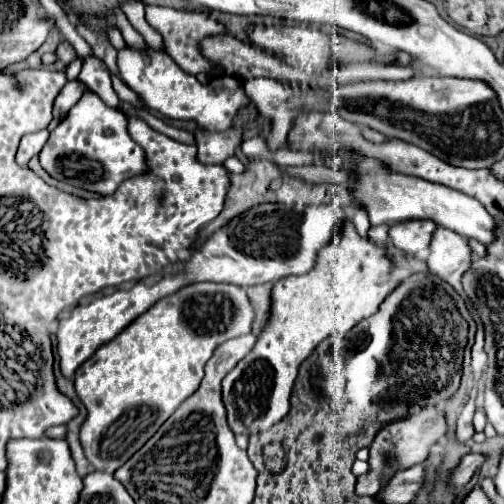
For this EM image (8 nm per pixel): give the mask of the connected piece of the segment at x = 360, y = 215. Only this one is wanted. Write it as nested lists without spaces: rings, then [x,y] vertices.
[[[353,204],[353,216],[351,216],[351,220],[353,220],[357,232],[361,236],[367,236],[367,230],[369,230],[371,224],[369,224],[369,216],[367,216],[365,208],[361,208],[361,204]]]

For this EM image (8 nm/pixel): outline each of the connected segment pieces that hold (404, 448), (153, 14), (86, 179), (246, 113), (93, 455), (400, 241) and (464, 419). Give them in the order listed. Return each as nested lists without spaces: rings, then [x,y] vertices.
[[[429,406],[429,408],[421,408],[417,414],[411,414],[407,418],[401,418],[397,422],[391,422],[391,424],[385,424],[373,444],[369,446],[371,450],[371,456],[369,456],[369,466],[371,466],[371,472],[367,476],[359,476],[357,478],[357,486],[355,486],[355,492],[357,496],[375,496],[377,490],[379,490],[379,482],[381,482],[381,472],[383,472],[383,462],[393,454],[395,460],[397,460],[397,470],[405,470],[405,468],[411,468],[415,464],[421,464],[427,460],[429,456],[429,448],[439,442],[443,436],[447,434],[447,422],[445,422],[445,414],[443,410],[435,408],[435,406]]]
[[[147,6],[145,8],[145,18],[149,22],[149,26],[153,26],[161,36],[163,36],[163,46],[165,46],[165,52],[183,68],[183,70],[189,70],[193,72],[193,76],[197,74],[209,74],[209,76],[215,76],[217,72],[217,66],[215,62],[209,62],[209,58],[205,58],[201,54],[201,40],[205,36],[221,36],[221,34],[227,34],[225,26],[221,22],[217,22],[215,18],[207,16],[207,14],[201,14],[201,12],[179,12],[175,8],[167,8],[167,6]]]
[[[87,90],[51,132],[47,144],[39,152],[39,164],[61,182],[101,196],[113,194],[123,180],[147,172],[145,150],[133,142],[127,124],[127,116],[121,110],[109,108],[97,94]]]
[[[247,104],[235,120],[235,126],[231,126],[227,132],[211,132],[199,128],[195,132],[195,142],[199,146],[197,160],[203,164],[223,164],[227,158],[235,156],[235,150],[243,142],[243,132],[247,124],[257,116],[255,104]]]
[[[199,282],[199,284],[185,286],[185,288],[181,288],[177,294],[159,300],[159,302],[157,302],[155,306],[151,306],[145,314],[141,314],[137,320],[133,320],[115,340],[111,340],[109,344],[101,346],[101,348],[99,348],[87,362],[83,362],[83,364],[77,368],[77,372],[75,372],[75,390],[77,390],[81,402],[85,404],[87,412],[89,412],[85,424],[81,426],[81,446],[83,446],[83,450],[85,450],[87,460],[89,460],[97,470],[109,472],[109,474],[113,474],[119,466],[123,466],[123,464],[125,464],[125,462],[127,462],[127,460],[129,460],[129,458],[131,458],[131,456],[161,428],[161,424],[179,408],[179,404],[181,404],[183,400],[187,400],[187,398],[199,388],[199,384],[201,384],[201,380],[203,380],[203,366],[205,366],[207,360],[211,358],[213,350],[215,350],[219,344],[227,342],[227,340],[231,340],[231,338],[249,334],[249,332],[251,332],[251,326],[253,326],[253,308],[251,308],[249,296],[247,296],[247,292],[245,292],[243,288],[231,286],[231,284]]]
[[[405,220],[391,226],[389,236],[393,240],[393,246],[405,250],[407,254],[419,254],[421,250],[429,248],[435,228],[437,224],[433,224],[431,220]]]
[[[475,401],[466,402],[461,416],[459,416],[459,420],[457,420],[457,438],[459,438],[461,442],[469,440],[469,438],[475,434],[475,430],[473,430],[473,414],[475,414],[475,410]]]

